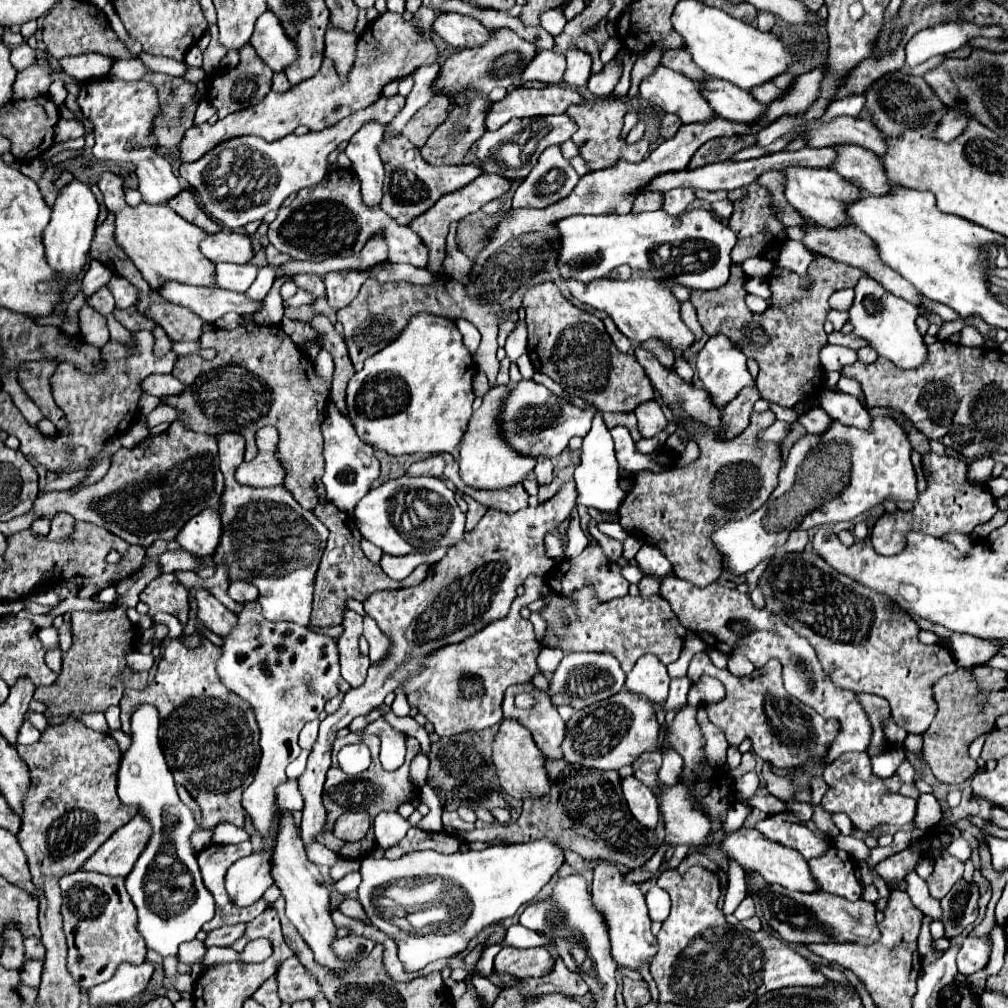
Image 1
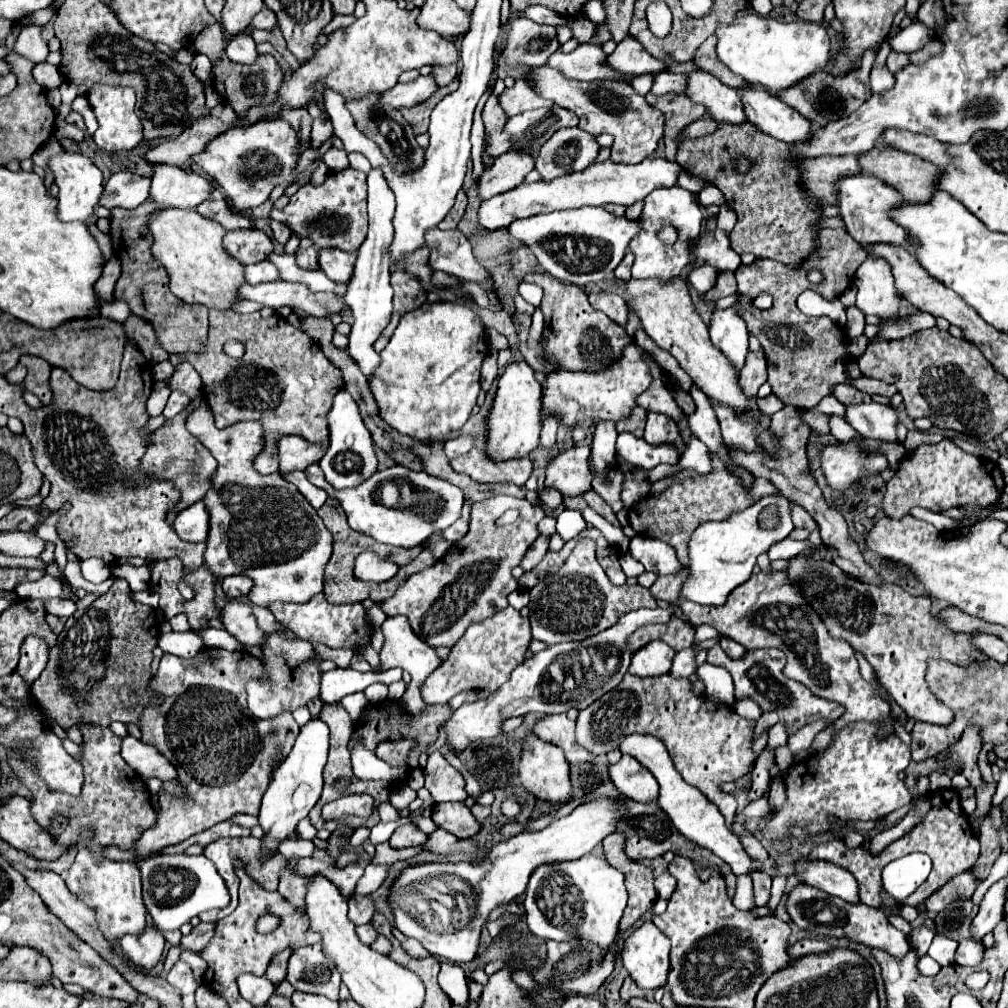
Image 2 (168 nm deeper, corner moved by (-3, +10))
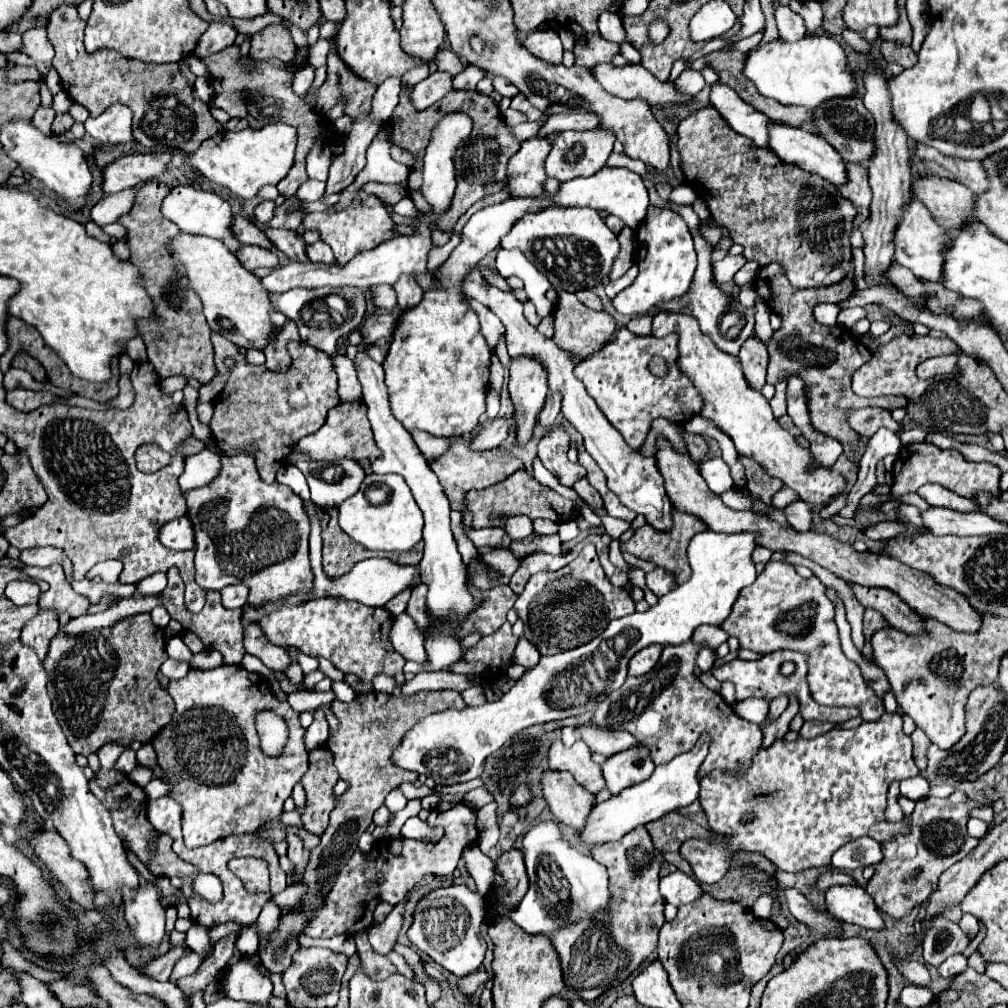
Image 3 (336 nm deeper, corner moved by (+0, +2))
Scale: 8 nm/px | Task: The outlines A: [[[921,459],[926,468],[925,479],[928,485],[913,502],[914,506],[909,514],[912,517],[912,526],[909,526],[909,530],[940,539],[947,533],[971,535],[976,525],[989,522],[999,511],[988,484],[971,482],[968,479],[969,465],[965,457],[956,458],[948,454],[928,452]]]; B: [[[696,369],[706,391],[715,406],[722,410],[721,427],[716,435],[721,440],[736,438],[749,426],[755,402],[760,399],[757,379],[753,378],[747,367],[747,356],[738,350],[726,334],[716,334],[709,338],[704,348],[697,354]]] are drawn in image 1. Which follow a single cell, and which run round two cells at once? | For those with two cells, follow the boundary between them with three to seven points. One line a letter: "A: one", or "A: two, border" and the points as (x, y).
A: one
B: two, border (755, 386), (745, 386), (721, 409)

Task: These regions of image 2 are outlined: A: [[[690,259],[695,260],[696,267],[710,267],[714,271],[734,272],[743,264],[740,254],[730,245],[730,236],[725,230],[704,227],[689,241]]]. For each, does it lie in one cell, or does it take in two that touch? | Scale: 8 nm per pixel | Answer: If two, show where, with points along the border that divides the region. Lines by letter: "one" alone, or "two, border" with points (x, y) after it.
A: one

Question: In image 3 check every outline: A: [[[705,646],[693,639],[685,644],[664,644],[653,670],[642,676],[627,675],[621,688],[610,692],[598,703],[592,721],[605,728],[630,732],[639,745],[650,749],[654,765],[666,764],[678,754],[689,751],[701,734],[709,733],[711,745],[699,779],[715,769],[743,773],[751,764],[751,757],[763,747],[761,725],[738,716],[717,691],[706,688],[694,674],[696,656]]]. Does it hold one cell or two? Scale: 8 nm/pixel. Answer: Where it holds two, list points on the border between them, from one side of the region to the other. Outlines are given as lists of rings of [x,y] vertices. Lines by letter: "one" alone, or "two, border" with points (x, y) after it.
A: one

